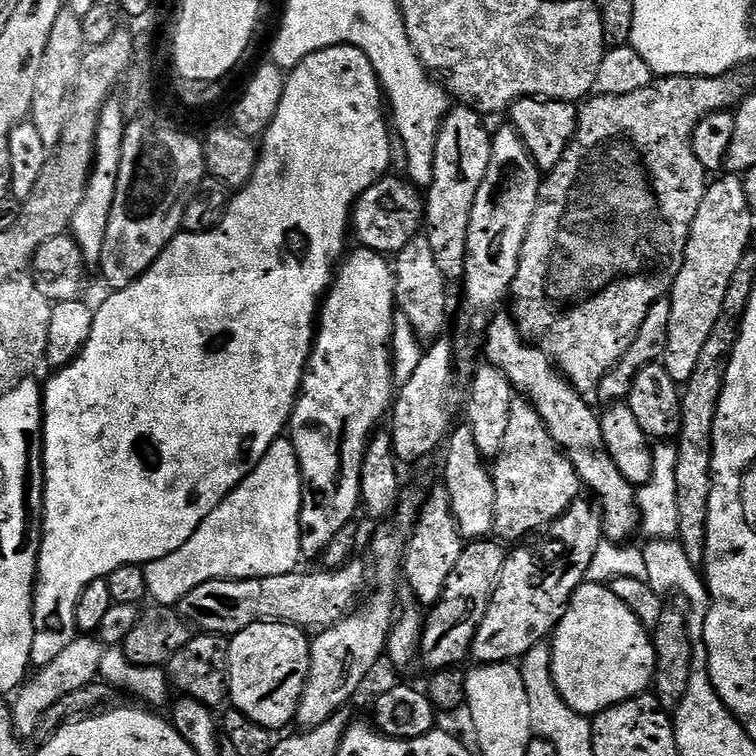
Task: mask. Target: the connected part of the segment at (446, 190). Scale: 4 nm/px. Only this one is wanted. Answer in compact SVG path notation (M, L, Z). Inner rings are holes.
M453 107L444 117L440 133L434 146L434 174L432 185L426 189L424 202L424 228L434 250L438 270L450 282L463 277L464 263L468 253L470 234L470 214L474 210L474 198L478 198L478 188L492 161L492 137L484 125L485 117L475 108Z

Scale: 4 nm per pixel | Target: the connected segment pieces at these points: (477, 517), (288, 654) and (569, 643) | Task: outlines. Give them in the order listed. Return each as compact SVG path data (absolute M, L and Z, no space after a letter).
M466 426L453 427L446 440L447 448L448 457L444 460L442 487L448 492L456 528L460 531L460 535L469 541L487 537L494 526L496 494L489 465L474 442L474 430Z
M266 620L259 624L251 624L246 626L246 630L236 633L228 642L228 695L230 697L231 707L236 708L242 714L246 714L246 718L250 718L254 722L258 722L264 728L279 730L289 723L290 725L296 718L296 707L304 693L304 687L308 681L308 671L310 670L310 636L303 628L296 628L293 624L281 624L275 620Z
M583 583L575 594L572 601L568 603L568 609L564 612L564 617L560 619L556 625L556 631L550 640L552 649L552 673L554 674L554 682L558 686L558 690L562 694L562 698L566 701L575 712L581 712L586 717L593 717L597 712L604 712L608 708L613 708L616 704L621 704L623 700L629 700L631 696L638 696L649 691L652 675L656 669L656 655L654 654L654 646L649 629L645 628L642 621L636 617L635 612L631 612L623 602L621 602L611 590L611 587L602 584Z

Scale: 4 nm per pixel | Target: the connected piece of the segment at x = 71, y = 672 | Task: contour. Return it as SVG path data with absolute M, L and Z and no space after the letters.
M80 634L74 642L70 642L70 646L66 646L66 650L62 650L62 654L58 654L58 658L54 658L54 662L50 662L45 668L36 668L30 679L21 684L15 693L16 701L13 699L10 704L16 735L21 738L35 737L42 714L46 714L46 710L50 710L54 702L66 698L66 694L74 694L74 690L82 690L82 686L93 683L101 675L104 666L104 649L105 645L101 644L95 635Z

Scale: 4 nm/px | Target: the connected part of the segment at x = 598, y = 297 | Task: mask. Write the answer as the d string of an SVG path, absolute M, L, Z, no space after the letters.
M737 70L727 76L665 76L642 90L634 90L634 94L618 94L617 96L596 94L585 99L578 112L576 133L566 154L562 154L562 162L558 162L558 166L554 166L554 170L543 177L540 197L536 203L534 218L528 227L526 242L522 246L518 274L512 283L510 296L511 299L516 299L514 319L521 337L543 348L558 365L565 378L579 392L595 393L604 375L619 362L622 354L626 354L630 342L634 342L638 334L638 326L642 326L646 314L650 314L650 306L654 306L654 302L665 299L671 293L672 283L676 281L682 270L682 262L686 254L690 230L698 214L698 206L702 206L702 198L710 183L702 162L694 158L692 135L698 122L702 122L702 118L715 112L735 109L748 95L750 85L748 85L748 76L744 72L747 71Z

